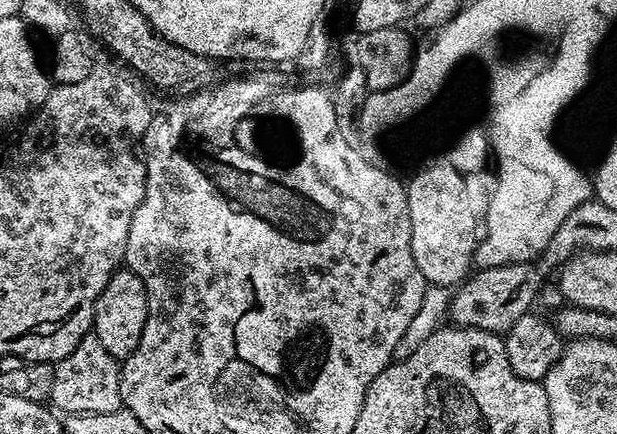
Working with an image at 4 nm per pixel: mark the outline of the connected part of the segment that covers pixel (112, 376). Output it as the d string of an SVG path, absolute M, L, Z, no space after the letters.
M95 336L84 338L70 352L70 356L55 363L54 388L52 389L51 405L57 411L67 414L98 414L114 413L121 409L120 400L120 368L121 363L106 348L102 348L102 340Z

